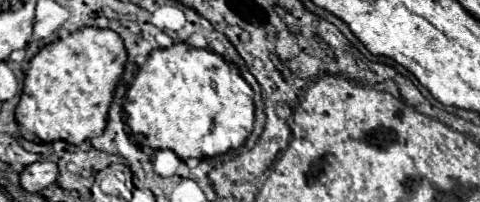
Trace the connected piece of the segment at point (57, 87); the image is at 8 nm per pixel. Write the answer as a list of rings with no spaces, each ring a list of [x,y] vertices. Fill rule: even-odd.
[[[86,27],[42,47],[30,61],[16,123],[24,139],[54,143],[58,139],[80,145],[98,137],[106,127],[108,107],[124,73],[126,49],[122,37],[110,29]]]

